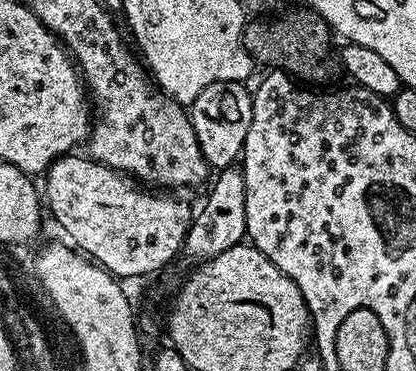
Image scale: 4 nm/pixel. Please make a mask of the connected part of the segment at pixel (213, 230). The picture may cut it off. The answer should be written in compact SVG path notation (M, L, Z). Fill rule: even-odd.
M241 166L224 167L209 184L210 192L206 195L206 204L197 208L196 214L190 220L190 228L186 230L184 255L194 259L195 264L205 263L207 259L220 257L224 249L232 249L237 243L246 239L246 214L244 213L244 177Z

